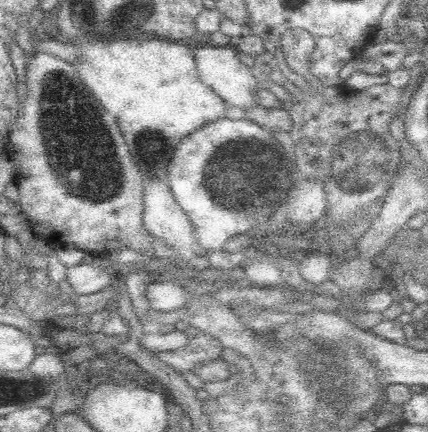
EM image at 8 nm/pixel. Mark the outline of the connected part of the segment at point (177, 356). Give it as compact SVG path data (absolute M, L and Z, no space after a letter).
M186 328L184 332L188 336L188 344L184 348L158 352L158 358L164 364L172 366L176 372L192 372L194 368L198 368L198 364L212 362L222 356L224 344L218 338L202 334L198 328Z

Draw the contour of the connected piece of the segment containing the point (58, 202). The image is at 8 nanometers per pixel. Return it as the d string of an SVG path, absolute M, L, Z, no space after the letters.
M38 46L34 48L34 52L28 52L26 56L26 78L24 78L24 96L22 96L22 108L20 108L20 114L12 126L12 132L8 136L8 150L6 150L6 156L12 158L16 162L16 176L14 176L14 184L18 188L18 204L20 204L20 210L22 210L22 220L28 220L32 232L36 238L42 238L46 240L48 244L54 244L54 246L66 246L66 248L76 248L76 250L82 250L86 254L94 254L98 258L102 256L110 256L110 254L120 254L122 250L136 250L138 254L142 254L142 260L144 262L152 262L156 260L154 258L154 236L144 228L144 190L146 190L146 180L142 178L138 166L134 164L134 160L130 158L128 154L128 146L124 144L122 140L122 134L118 130L118 124L116 124L116 118L110 116L102 104L96 100L96 96L86 88L86 84L80 80L74 64L68 64L66 60L50 54L50 52L44 52L44 50L38 50Z

